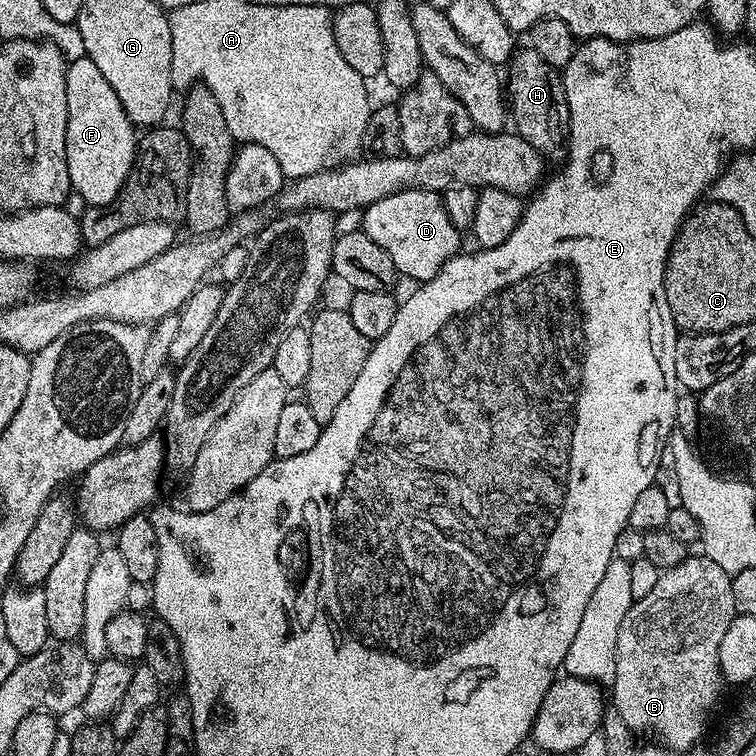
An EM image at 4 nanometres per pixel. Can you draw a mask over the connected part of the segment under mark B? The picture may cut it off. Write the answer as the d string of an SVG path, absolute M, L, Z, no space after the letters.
M689 554L687 558L678 566L661 571L657 585L654 590L647 594L646 598L633 602L630 610L626 614L622 626L618 630L618 650L616 651L616 676L610 682L610 704L614 707L615 715L622 718L622 722L633 733L649 732L652 736L657 736L661 740L659 743L665 749L673 748L680 754L687 753L689 748L696 747L705 739L704 731L708 728L708 715L712 712L712 707L716 704L716 699L720 696L720 684L722 685L722 677L720 675L720 647L722 646L722 638L726 638L726 630L730 630L730 622L737 615L734 606L734 594L732 593L732 576L726 570L722 570L722 566L718 566L718 562L714 562L709 556L703 554Z

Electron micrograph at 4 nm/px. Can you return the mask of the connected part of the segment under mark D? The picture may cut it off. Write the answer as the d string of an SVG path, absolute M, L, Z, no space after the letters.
M406 190L390 194L370 207L363 209L362 230L390 256L401 277L409 276L412 282L423 282L434 278L442 266L461 251L461 229L450 222L446 206L439 192Z

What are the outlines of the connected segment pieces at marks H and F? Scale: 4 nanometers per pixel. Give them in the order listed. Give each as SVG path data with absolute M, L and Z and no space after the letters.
M531 46L517 47L506 68L506 96L510 101L511 123L516 123L515 135L530 142L530 146L534 146L534 150L538 150L545 158L551 158L556 148L565 147L570 110L564 93L561 69L551 68L546 62L542 62L538 50Z
M84 57L82 59L76 59L68 64L66 74L66 102L67 102L67 128L66 128L66 162L67 162L67 174L70 176L71 186L73 193L79 196L86 202L85 205L89 207L104 207L114 200L118 193L120 193L121 186L123 186L126 177L132 170L132 164L136 159L136 153L138 151L138 140L136 144L137 131L135 125L133 125L126 116L125 110L122 108L122 102L118 99L118 94L114 93L114 90L110 87L110 82L106 81L106 78L102 77L102 72L98 70L94 62Z

